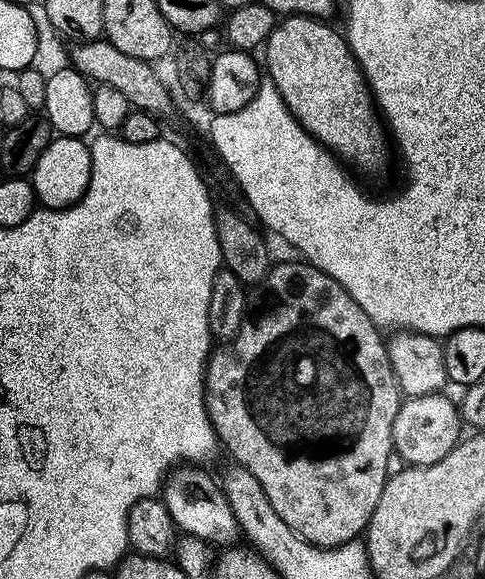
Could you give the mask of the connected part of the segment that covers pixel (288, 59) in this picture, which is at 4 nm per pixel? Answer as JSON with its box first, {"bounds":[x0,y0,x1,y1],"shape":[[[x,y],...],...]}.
{"bounds":[266,16,389,172],"shape":[[[283,16],[269,34],[266,50],[266,75],[271,75],[270,83],[299,119],[299,125],[344,165],[363,172],[377,171],[387,160],[389,140],[380,117],[373,111],[367,82],[359,61],[347,47],[344,33],[314,16]]]}

